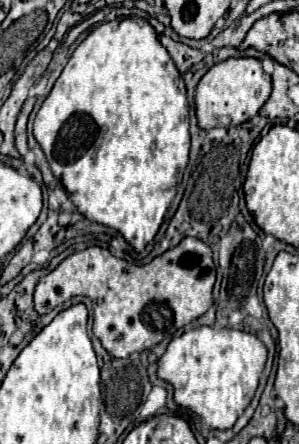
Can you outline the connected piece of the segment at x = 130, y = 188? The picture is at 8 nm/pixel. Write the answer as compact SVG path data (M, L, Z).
M122 18L112 20L106 24L100 24L96 30L92 30L86 40L78 44L74 54L70 56L68 64L64 66L60 78L54 82L48 98L40 106L36 120L34 120L34 138L38 140L40 148L46 154L46 160L54 172L54 176L60 176L60 182L68 190L70 200L78 208L80 214L84 214L88 220L110 226L118 230L128 244L132 244L134 250L144 250L146 244L156 236L160 224L164 222L164 216L170 208L170 202L182 182L184 168L188 164L188 152L190 152L190 132L188 132L188 100L186 100L186 88L184 80L180 78L180 72L176 70L176 64L172 62L168 50L160 46L160 40L156 38L156 30L144 20L144 18Z

